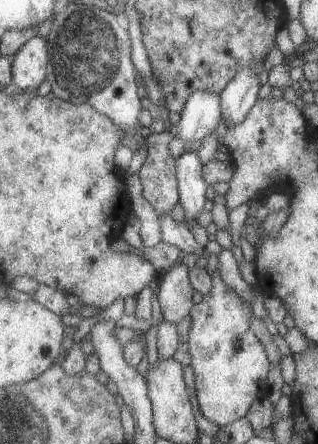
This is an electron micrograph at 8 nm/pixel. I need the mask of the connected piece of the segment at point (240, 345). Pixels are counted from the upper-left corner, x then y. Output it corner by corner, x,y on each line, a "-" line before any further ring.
221,275
211,277
213,286
202,302
191,310
188,345
195,371
195,389
201,415
225,427
247,415
253,401
267,395
267,375
271,369
268,351
252,330
253,309
237,291
223,281

